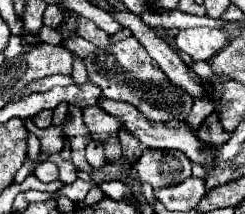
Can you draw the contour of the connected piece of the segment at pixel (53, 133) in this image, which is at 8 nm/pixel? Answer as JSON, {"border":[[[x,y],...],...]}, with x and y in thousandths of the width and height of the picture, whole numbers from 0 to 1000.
{"border":[[[127,551],[102,556],[102,593],[127,626],[143,626],[167,664],[167,748],[192,720],[233,720],[257,692],[257,579],[208,579],[192,598],[151,598]]]}

